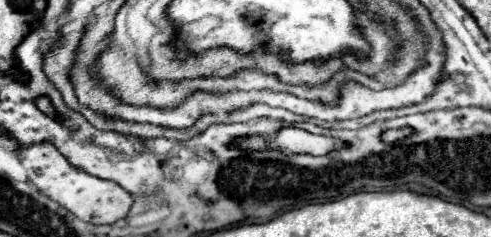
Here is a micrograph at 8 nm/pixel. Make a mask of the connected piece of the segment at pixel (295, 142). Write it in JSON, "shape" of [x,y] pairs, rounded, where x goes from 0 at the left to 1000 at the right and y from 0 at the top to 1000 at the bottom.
{"shape":[[[574,540],[550,616],[562,633],[582,633],[591,650],[619,641],[619,650],[656,658],[656,650],[668,650],[676,624],[701,616],[701,599],[680,591],[680,582],[664,582],[664,574],[640,574],[640,565],[611,549],[611,540]]]}

